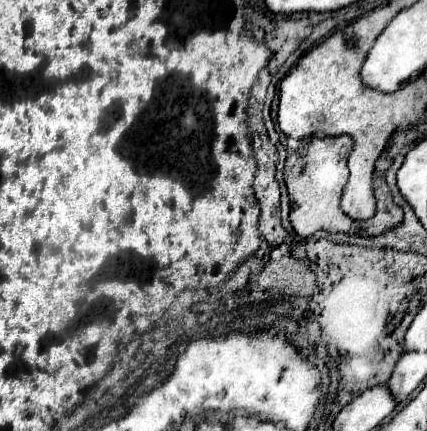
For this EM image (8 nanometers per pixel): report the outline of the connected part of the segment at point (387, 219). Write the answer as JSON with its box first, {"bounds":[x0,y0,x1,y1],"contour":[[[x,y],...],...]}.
{"bounds":[349,182,403,236],"contour":[[[381,182],[381,186],[375,188],[375,198],[377,198],[377,212],[373,218],[369,220],[351,220],[351,228],[349,234],[359,234],[359,236],[377,236],[383,234],[385,230],[391,230],[393,226],[397,226],[397,222],[401,222],[403,218],[403,210],[401,206],[397,206],[393,202],[391,190],[387,188],[385,182]]]}

